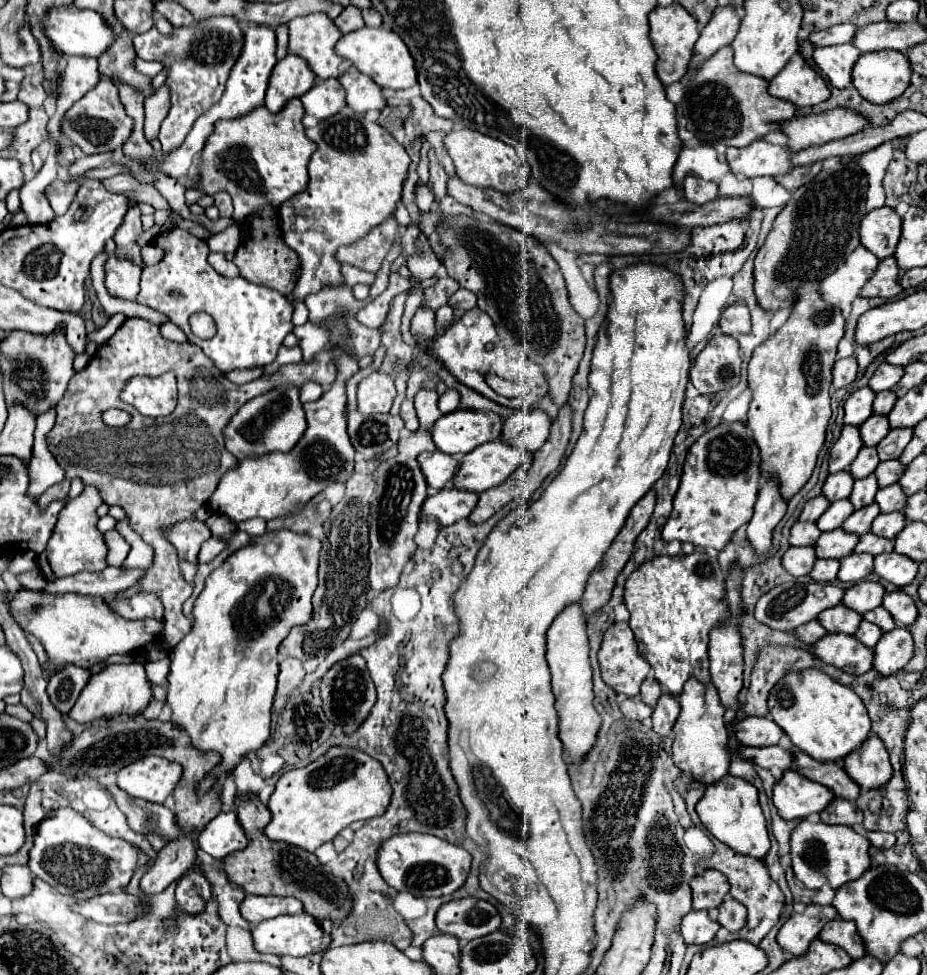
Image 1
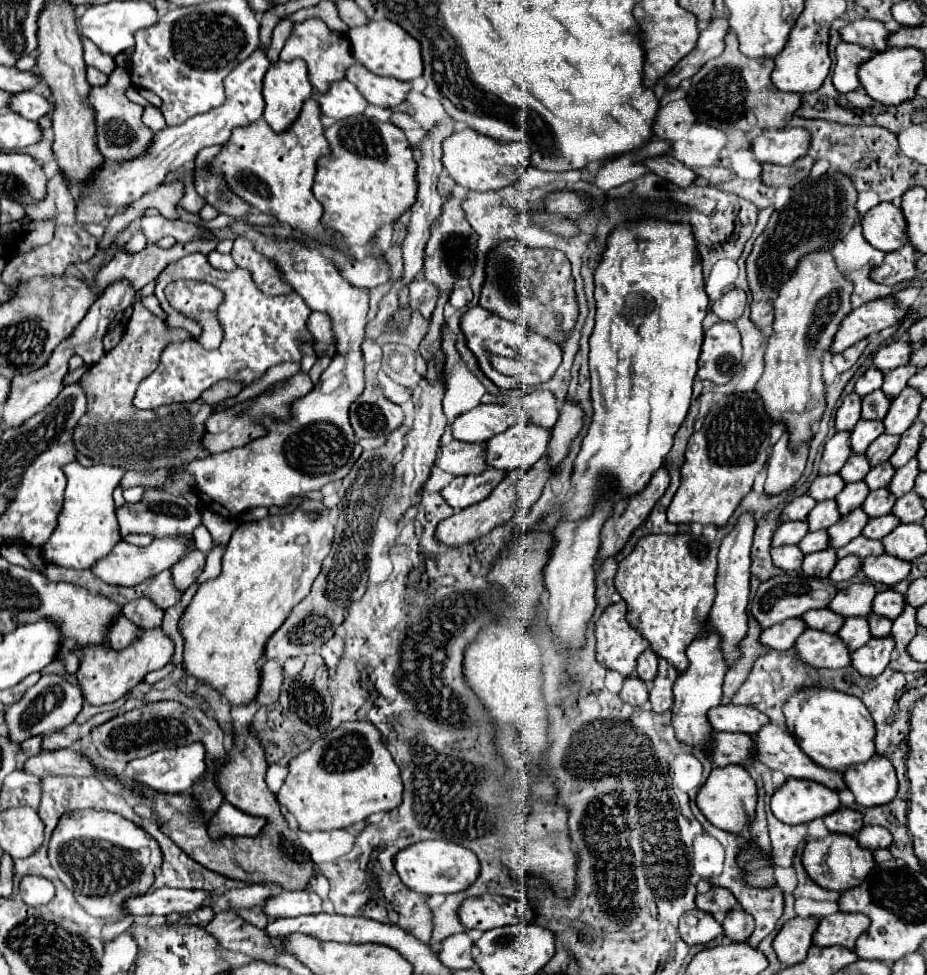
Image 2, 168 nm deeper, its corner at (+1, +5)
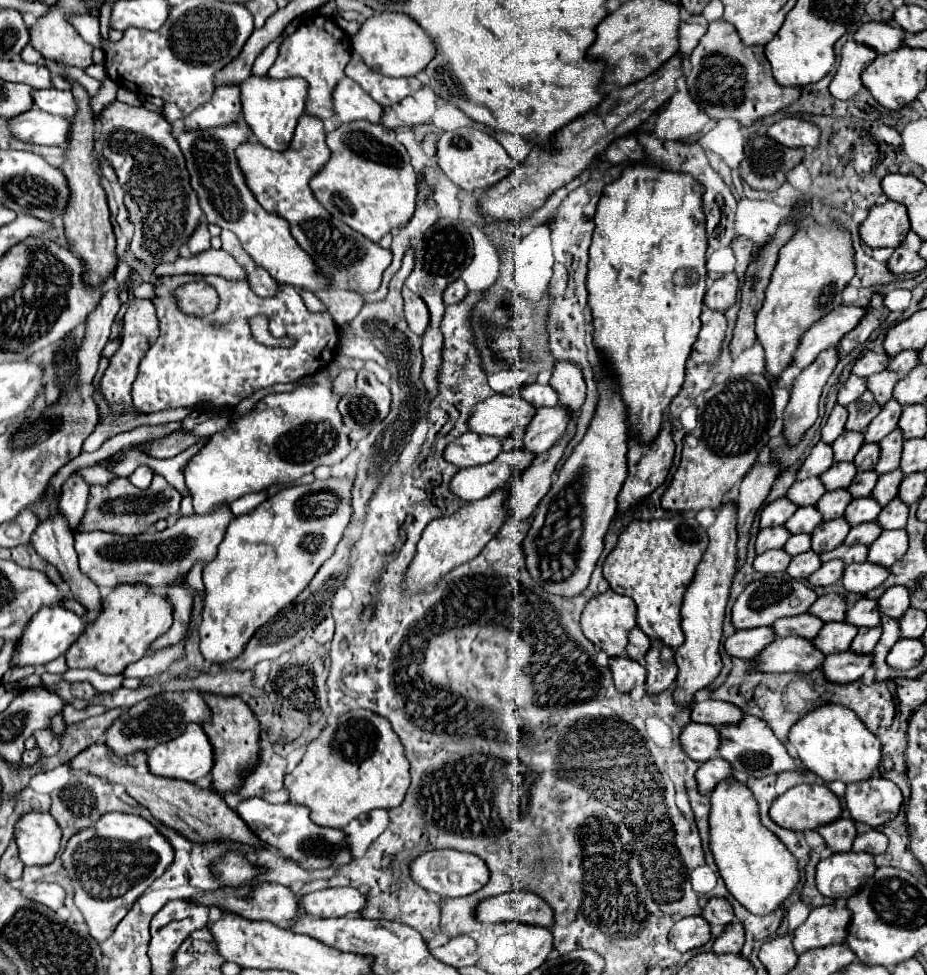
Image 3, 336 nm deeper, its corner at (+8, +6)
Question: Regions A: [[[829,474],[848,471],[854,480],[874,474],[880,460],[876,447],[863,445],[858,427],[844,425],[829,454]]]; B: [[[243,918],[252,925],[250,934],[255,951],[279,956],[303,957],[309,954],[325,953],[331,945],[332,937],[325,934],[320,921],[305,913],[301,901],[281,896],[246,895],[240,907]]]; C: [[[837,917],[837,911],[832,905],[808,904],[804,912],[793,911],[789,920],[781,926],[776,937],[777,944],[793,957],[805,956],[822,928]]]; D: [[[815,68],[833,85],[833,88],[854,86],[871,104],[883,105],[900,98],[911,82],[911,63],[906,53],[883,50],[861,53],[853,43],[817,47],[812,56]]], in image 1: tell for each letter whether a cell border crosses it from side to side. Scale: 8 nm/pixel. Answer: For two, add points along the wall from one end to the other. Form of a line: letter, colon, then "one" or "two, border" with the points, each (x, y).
A: two, border (864, 446), (850, 462), (848, 470)
B: two, border (304, 913), (277, 915), (264, 919), (252, 926)
C: one
D: two, border (862, 53), (851, 70), (852, 84)

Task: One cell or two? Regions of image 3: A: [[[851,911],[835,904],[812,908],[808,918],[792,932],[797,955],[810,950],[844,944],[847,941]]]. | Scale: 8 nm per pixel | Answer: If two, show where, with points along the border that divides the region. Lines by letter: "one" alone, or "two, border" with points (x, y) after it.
A: one

